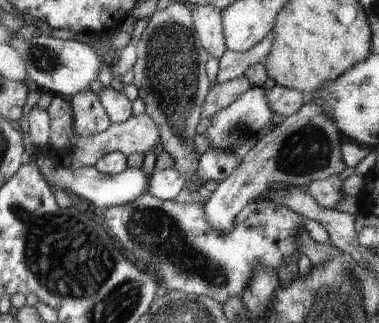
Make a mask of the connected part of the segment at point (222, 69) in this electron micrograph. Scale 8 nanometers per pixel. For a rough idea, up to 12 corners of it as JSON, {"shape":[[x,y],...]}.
{"shape":[[274,36],[246,52],[227,50],[219,59],[216,83],[242,77],[263,63]]}

